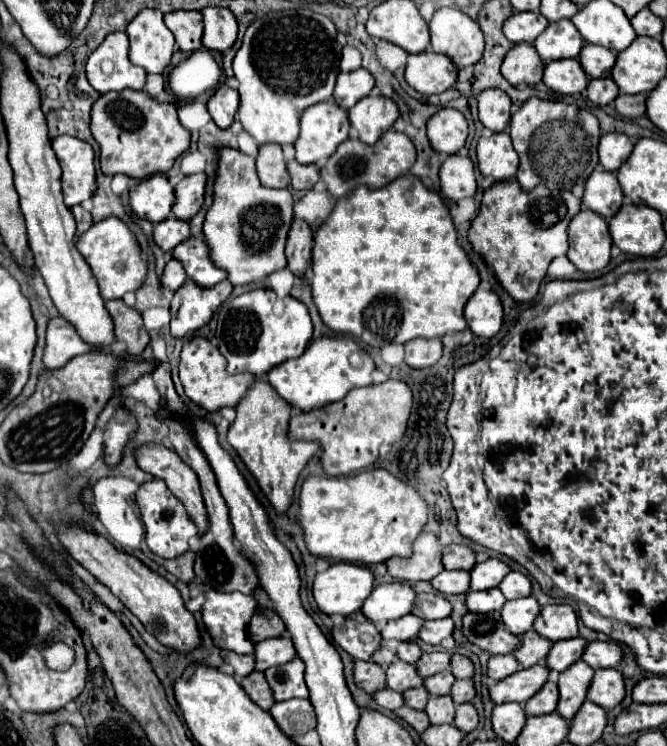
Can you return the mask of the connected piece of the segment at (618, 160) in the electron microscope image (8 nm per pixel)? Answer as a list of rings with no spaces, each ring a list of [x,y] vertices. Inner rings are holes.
[[[612,132],[600,138],[600,146],[598,146],[600,164],[608,172],[616,172],[622,166],[622,162],[630,156],[630,152],[632,152],[632,142],[624,134]]]

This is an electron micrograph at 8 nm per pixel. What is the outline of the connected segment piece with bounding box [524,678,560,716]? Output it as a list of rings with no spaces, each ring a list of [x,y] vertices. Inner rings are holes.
[[[550,678],[540,690],[538,694],[534,694],[526,704],[524,710],[528,716],[540,716],[540,714],[550,714],[556,710],[558,706],[558,686],[556,682]]]

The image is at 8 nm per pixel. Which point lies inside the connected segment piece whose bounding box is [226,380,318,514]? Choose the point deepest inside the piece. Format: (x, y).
(258, 434)

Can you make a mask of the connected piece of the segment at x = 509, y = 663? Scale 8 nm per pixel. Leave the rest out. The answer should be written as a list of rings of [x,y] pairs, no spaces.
[[[504,654],[504,656],[492,656],[488,662],[488,676],[496,682],[500,682],[502,678],[514,674],[520,668],[520,664],[516,662],[514,654]]]

